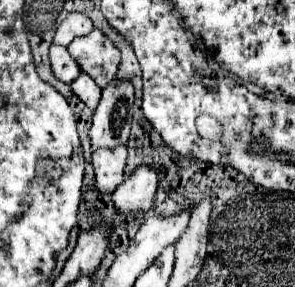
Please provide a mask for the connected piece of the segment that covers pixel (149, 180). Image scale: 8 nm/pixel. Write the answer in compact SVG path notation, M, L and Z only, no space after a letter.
M138 167L126 181L112 193L112 203L118 213L124 217L146 215L152 209L156 197L158 175L154 169Z

